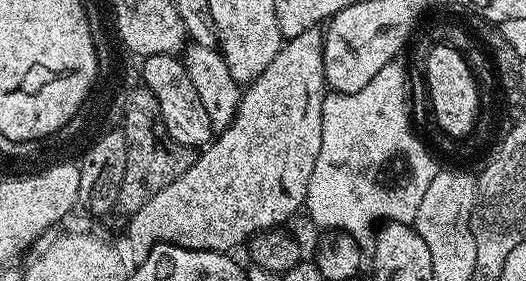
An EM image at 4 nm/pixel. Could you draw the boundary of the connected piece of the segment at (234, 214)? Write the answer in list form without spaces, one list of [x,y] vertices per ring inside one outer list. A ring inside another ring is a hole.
[[[319,29],[298,32],[298,36],[287,39],[281,45],[278,56],[274,56],[274,60],[270,60],[270,65],[267,66],[266,72],[262,72],[262,76],[258,76],[253,82],[247,83],[246,89],[241,93],[240,106],[236,110],[234,120],[225,130],[219,131],[212,141],[197,153],[194,165],[186,168],[186,172],[182,172],[182,176],[178,176],[178,180],[174,180],[170,184],[166,184],[166,188],[154,192],[150,196],[150,200],[146,200],[146,204],[142,204],[142,208],[138,208],[129,217],[132,219],[128,222],[128,246],[132,249],[132,254],[136,257],[136,260],[147,258],[148,253],[155,246],[160,246],[164,242],[171,246],[181,246],[191,250],[232,252],[235,251],[235,246],[241,245],[240,247],[243,247],[254,235],[261,234],[263,230],[274,230],[283,227],[287,218],[294,217],[299,210],[301,213],[304,206],[304,197],[310,184],[310,172],[314,172],[314,160],[318,160],[318,148],[322,148],[322,104],[324,103],[325,93],[324,35]]]

